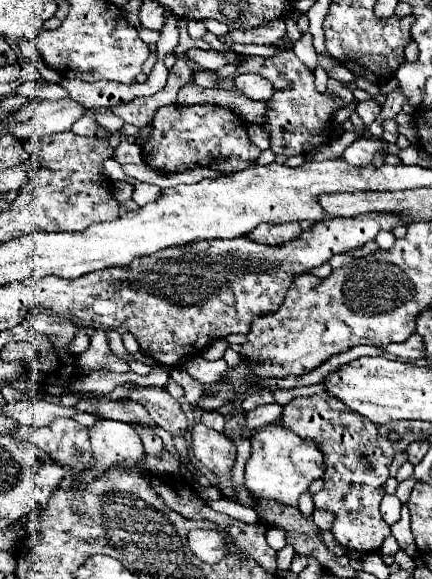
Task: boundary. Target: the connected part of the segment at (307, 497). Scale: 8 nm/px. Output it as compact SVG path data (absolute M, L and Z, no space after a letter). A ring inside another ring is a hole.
M309 491L303 493L300 496L298 508L300 509L303 516L306 517L312 516L314 510L314 503L312 494Z

